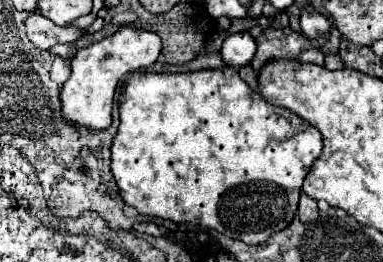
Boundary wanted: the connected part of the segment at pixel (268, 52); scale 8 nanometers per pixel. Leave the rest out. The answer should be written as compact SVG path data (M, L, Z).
M265 28L257 40L257 54L251 60L255 72L273 58L293 58L297 62L313 62L323 66L323 54L313 48L311 40L291 28Z

